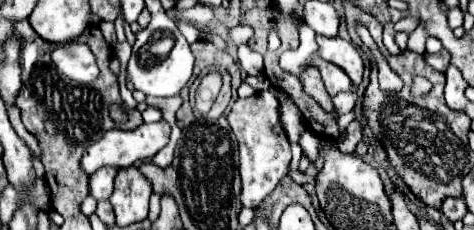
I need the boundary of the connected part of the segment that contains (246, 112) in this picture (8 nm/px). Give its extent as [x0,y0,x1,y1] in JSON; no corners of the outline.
[227,90,291,208]

